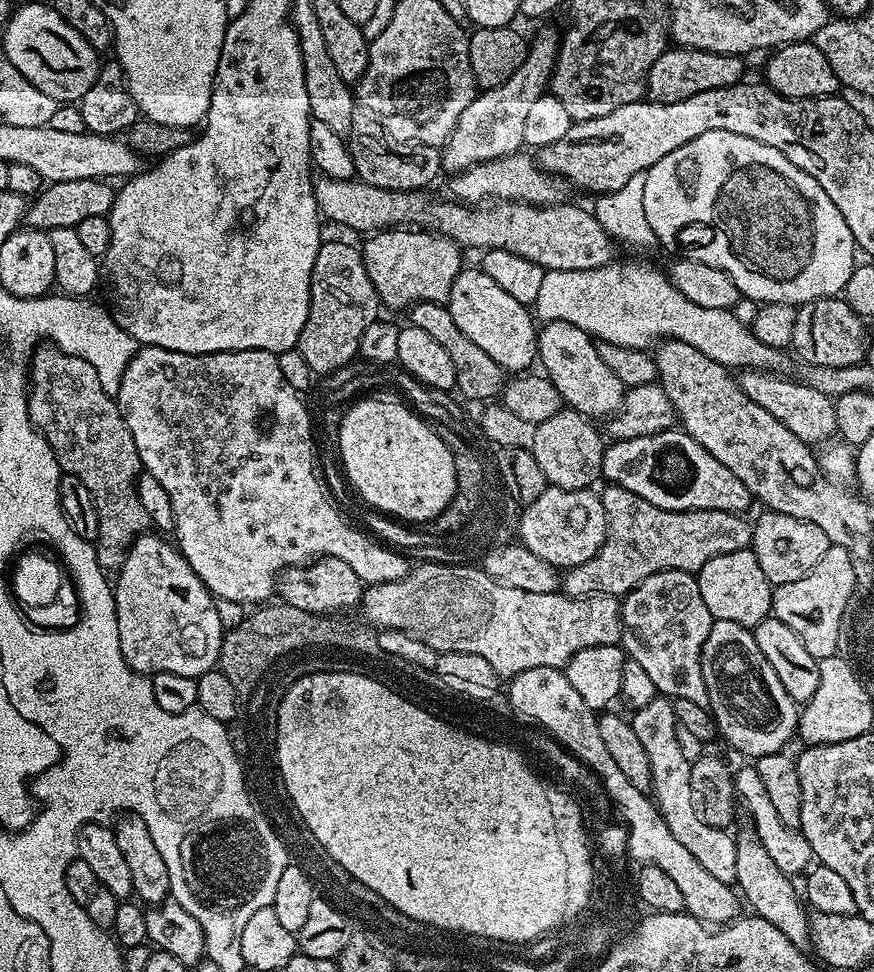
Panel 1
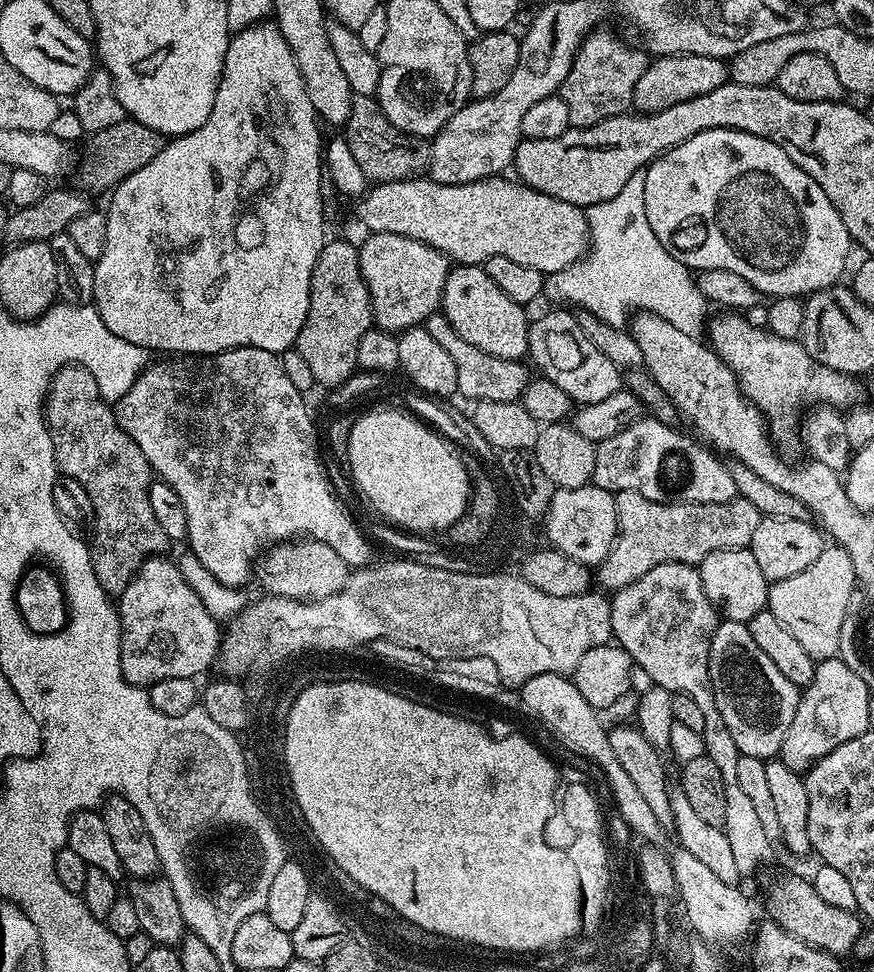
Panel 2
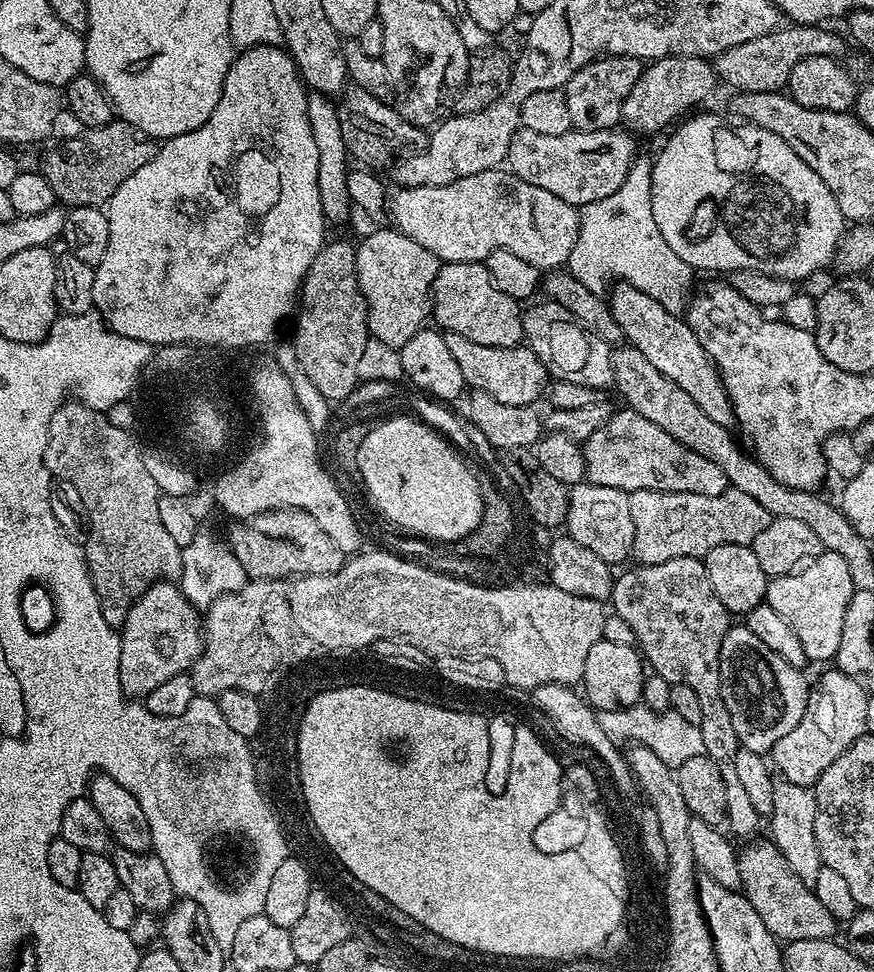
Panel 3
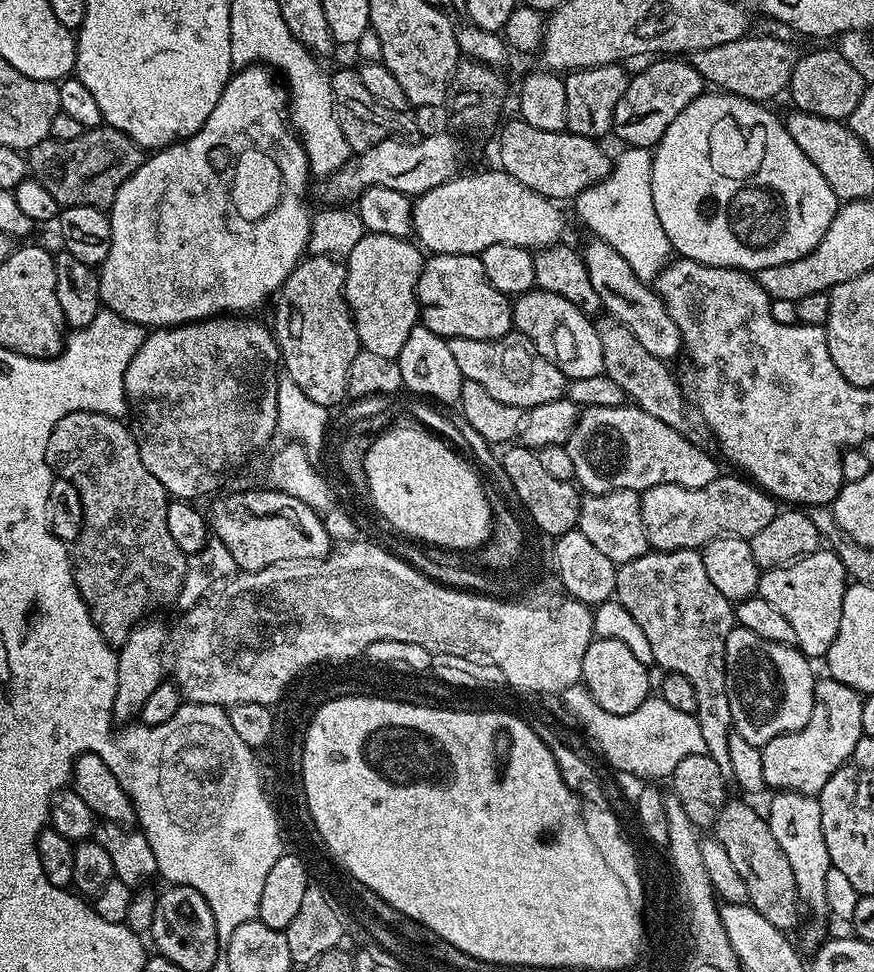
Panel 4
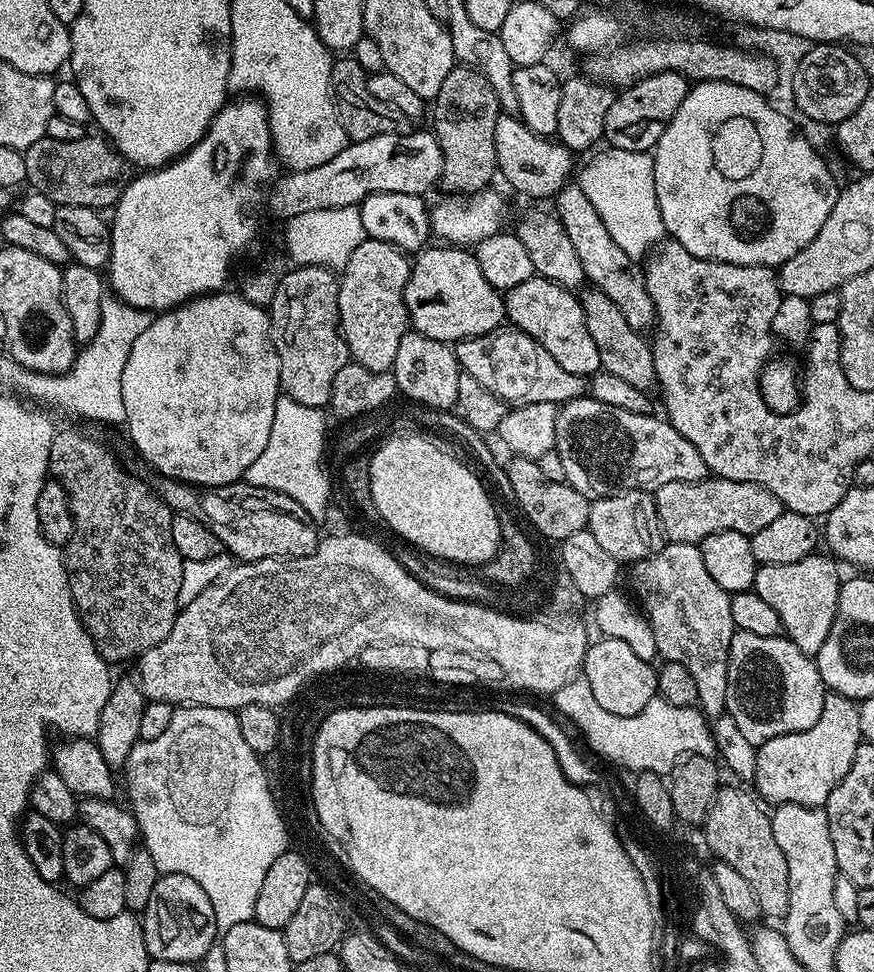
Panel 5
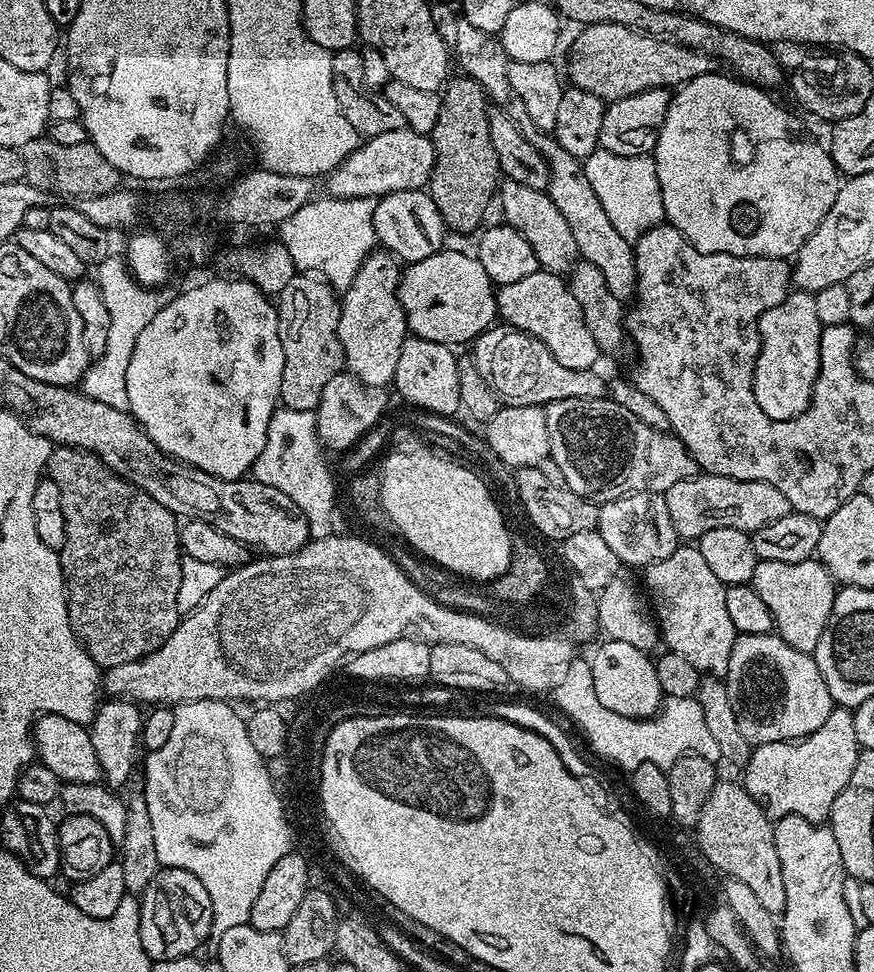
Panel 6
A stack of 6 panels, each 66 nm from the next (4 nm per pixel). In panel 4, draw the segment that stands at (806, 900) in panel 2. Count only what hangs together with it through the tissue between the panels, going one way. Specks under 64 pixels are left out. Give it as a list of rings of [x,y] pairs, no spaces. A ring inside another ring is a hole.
[[[729,799],[716,819],[714,839],[722,842],[742,882],[746,882],[748,903],[752,908],[758,910],[770,926],[781,930],[794,927],[802,911],[794,870],[790,870],[790,861],[786,859],[786,854],[782,854],[782,846],[778,846],[774,834],[770,834],[767,819],[761,813],[759,816],[746,801]]]

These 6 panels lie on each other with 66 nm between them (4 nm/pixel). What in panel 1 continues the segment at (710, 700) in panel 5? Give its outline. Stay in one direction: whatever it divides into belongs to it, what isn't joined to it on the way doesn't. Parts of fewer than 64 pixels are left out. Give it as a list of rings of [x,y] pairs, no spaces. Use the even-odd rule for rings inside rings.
[[[662,570],[658,574],[650,574],[650,578],[646,578],[642,583],[634,590],[630,590],[620,600],[620,614],[624,617],[624,634],[622,637],[622,647],[626,653],[628,660],[633,660],[642,666],[642,669],[649,672],[649,676],[654,686],[659,692],[659,695],[669,698],[675,698],[681,700],[687,698],[689,702],[698,702],[702,705],[707,705],[708,691],[706,690],[706,678],[702,678],[702,650],[704,649],[704,643],[706,638],[710,634],[712,625],[714,623],[710,610],[706,610],[706,602],[702,602],[702,590],[698,590],[698,582],[695,575],[690,572],[683,572],[682,570]],[[744,826],[741,832],[735,833],[735,837],[738,850],[738,874],[735,887],[742,893],[747,907],[749,904],[752,907],[749,909],[755,915],[766,918],[766,922],[778,926],[778,930],[782,930],[782,934],[786,934],[786,938],[790,938],[794,946],[807,949],[810,944],[810,916],[809,913],[804,913],[806,904],[801,893],[799,891],[796,893],[796,888],[792,885],[795,884],[793,877],[778,870],[778,866],[774,866],[774,858],[766,854],[766,846],[762,846],[758,834],[752,827]]]

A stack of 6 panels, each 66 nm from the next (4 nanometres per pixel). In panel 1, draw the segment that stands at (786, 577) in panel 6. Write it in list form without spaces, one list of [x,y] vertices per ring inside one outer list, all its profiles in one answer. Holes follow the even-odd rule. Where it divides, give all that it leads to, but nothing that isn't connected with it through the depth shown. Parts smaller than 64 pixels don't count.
[[[829,544],[818,566],[814,566],[814,570],[806,574],[806,578],[797,578],[795,582],[773,587],[771,615],[786,622],[786,626],[790,626],[790,630],[794,630],[798,638],[802,638],[806,651],[814,654],[818,661],[839,653],[842,629],[856,590],[858,569],[855,567],[857,565],[845,548]]]

